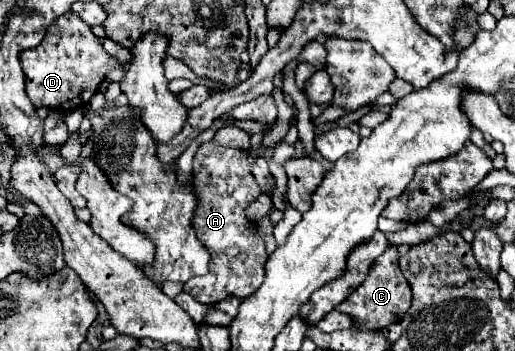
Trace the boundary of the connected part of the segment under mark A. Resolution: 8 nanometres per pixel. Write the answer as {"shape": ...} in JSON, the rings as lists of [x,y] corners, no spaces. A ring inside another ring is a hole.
{"shape":[[[213,140],[201,144],[193,160],[193,192],[199,204],[195,208],[191,226],[211,254],[209,274],[205,276],[209,284],[205,284],[205,290],[221,290],[221,296],[217,296],[221,300],[227,296],[247,298],[255,294],[265,278],[263,266],[267,262],[267,252],[265,242],[257,232],[257,226],[249,222],[243,214],[243,210],[261,194],[251,174],[247,152],[219,146]],[[225,284],[229,284],[227,294]]]}

